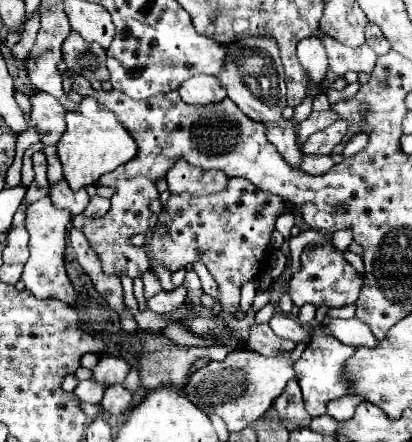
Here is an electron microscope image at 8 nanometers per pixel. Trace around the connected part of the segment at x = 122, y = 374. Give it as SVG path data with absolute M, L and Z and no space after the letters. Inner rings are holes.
M104 356L92 370L94 382L98 384L120 384L130 372L130 364L120 356Z

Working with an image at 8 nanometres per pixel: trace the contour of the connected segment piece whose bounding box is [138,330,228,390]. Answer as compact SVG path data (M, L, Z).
M138 330L138 336L140 340L144 342L146 350L150 354L144 354L142 356L142 366L140 366L140 378L142 378L142 384L144 388L152 390L156 386L174 386L174 388L184 388L184 384L188 382L186 378L192 374L192 364L198 360L198 358L206 357L210 360L222 361L228 354L228 348L222 345L214 345L210 347L184 347L170 342L164 334L154 334L150 330Z

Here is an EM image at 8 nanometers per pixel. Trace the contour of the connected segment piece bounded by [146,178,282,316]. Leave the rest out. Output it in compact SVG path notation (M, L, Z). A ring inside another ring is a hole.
M230 178L228 186L212 196L194 198L188 192L172 194L158 214L158 224L164 226L166 232L152 232L146 254L150 264L158 262L170 272L186 264L202 262L218 284L222 310L234 316L238 312L242 284L250 282L250 278L258 278L272 260L270 238L280 214L280 196L264 192L244 178Z

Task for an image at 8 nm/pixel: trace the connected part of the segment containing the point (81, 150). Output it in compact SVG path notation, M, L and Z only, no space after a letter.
M82 98L78 102L76 112L66 112L68 130L58 142L58 160L64 168L64 180L72 190L80 190L84 186L96 184L96 180L116 170L120 164L130 162L136 156L136 142L130 132L116 120L112 112L102 108L94 98Z

